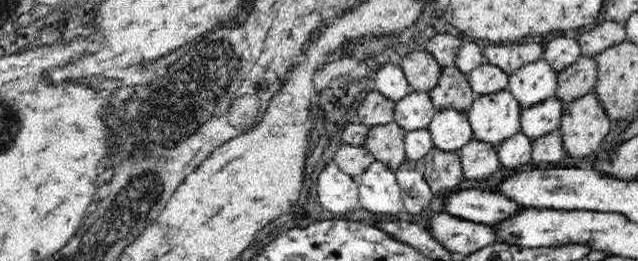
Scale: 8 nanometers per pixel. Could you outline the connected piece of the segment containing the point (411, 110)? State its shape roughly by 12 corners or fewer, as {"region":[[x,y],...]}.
{"region":[[413,90],[395,103],[405,131],[428,128],[436,111],[429,93]]}

